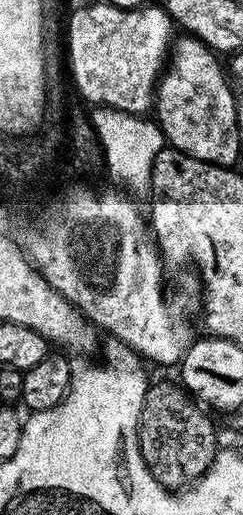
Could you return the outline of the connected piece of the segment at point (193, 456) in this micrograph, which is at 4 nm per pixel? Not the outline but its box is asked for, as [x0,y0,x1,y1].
[136,381,218,491]

